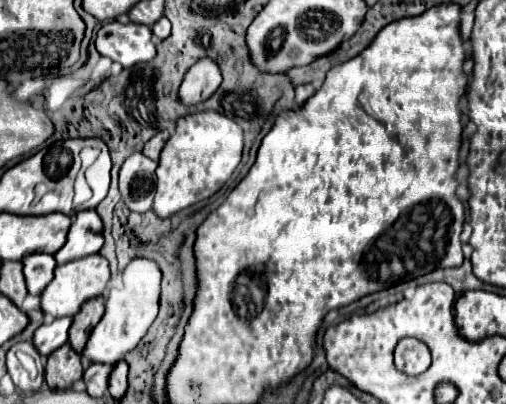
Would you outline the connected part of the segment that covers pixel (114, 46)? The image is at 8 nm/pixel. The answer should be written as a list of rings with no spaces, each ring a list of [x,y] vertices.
[[[117,20],[107,22],[99,28],[95,48],[101,56],[111,58],[123,68],[131,68],[141,62],[155,58],[155,44],[149,26],[121,24]]]

